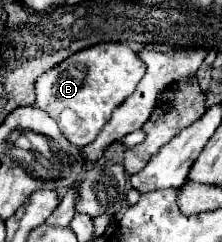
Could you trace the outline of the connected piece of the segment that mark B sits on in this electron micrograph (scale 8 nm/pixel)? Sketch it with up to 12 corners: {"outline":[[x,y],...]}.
{"outline":[[106,42],[36,82],[36,106],[78,146],[94,142],[146,64]]}

